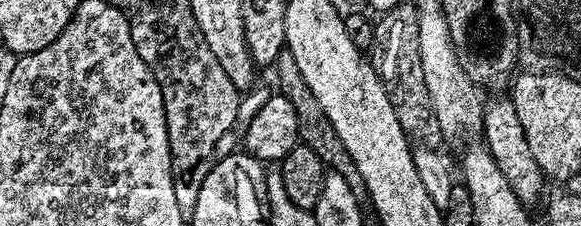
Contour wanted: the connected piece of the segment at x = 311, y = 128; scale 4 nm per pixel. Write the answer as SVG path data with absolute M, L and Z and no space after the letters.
M286 50L281 52L274 65L274 71L276 71L278 80L277 91L279 95L288 98L293 103L294 112L298 117L299 141L314 151L314 154L318 156L327 169L346 180L346 184L354 195L356 202L361 206L367 205L369 203L369 192L366 190L366 182L363 181L358 166L355 166L353 159L350 158L350 152L344 147L338 132L331 125L330 118L327 118L326 112L319 105L318 98L314 97L314 94L310 91L310 86L307 86L294 56Z

